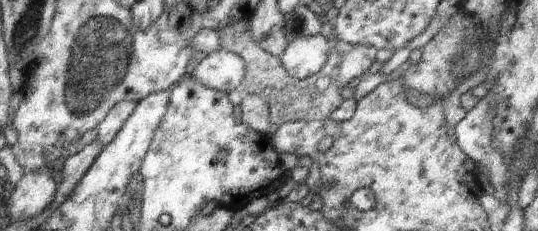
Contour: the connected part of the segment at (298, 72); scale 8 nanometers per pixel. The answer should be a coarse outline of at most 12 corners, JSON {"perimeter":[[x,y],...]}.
{"perimeter":[[321,35],[287,43],[281,62],[291,78],[317,74],[330,60]]}

